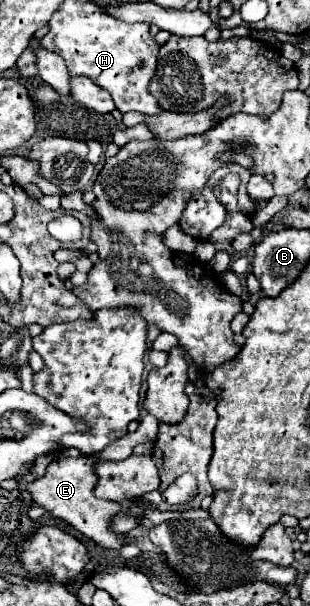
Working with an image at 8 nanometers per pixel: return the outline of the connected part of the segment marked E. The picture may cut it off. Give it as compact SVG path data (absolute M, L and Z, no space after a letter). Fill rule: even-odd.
M82 456L82 458L56 458L54 462L48 464L46 474L42 478L36 478L34 482L26 484L26 490L32 496L32 502L48 510L52 516L66 520L72 524L78 532L84 536L92 538L96 544L102 548L114 548L120 550L128 540L120 540L116 532L110 530L110 518L118 514L120 504L110 502L110 500L100 500L92 494L92 488L96 484L94 476L94 462L96 458L92 456Z

